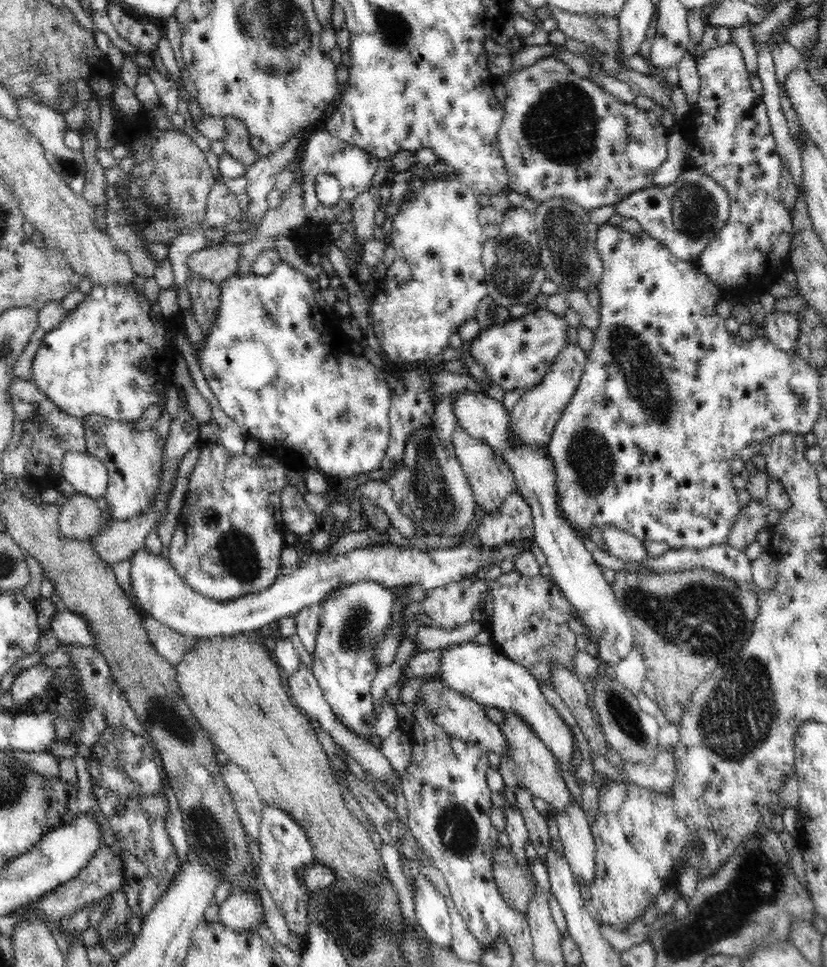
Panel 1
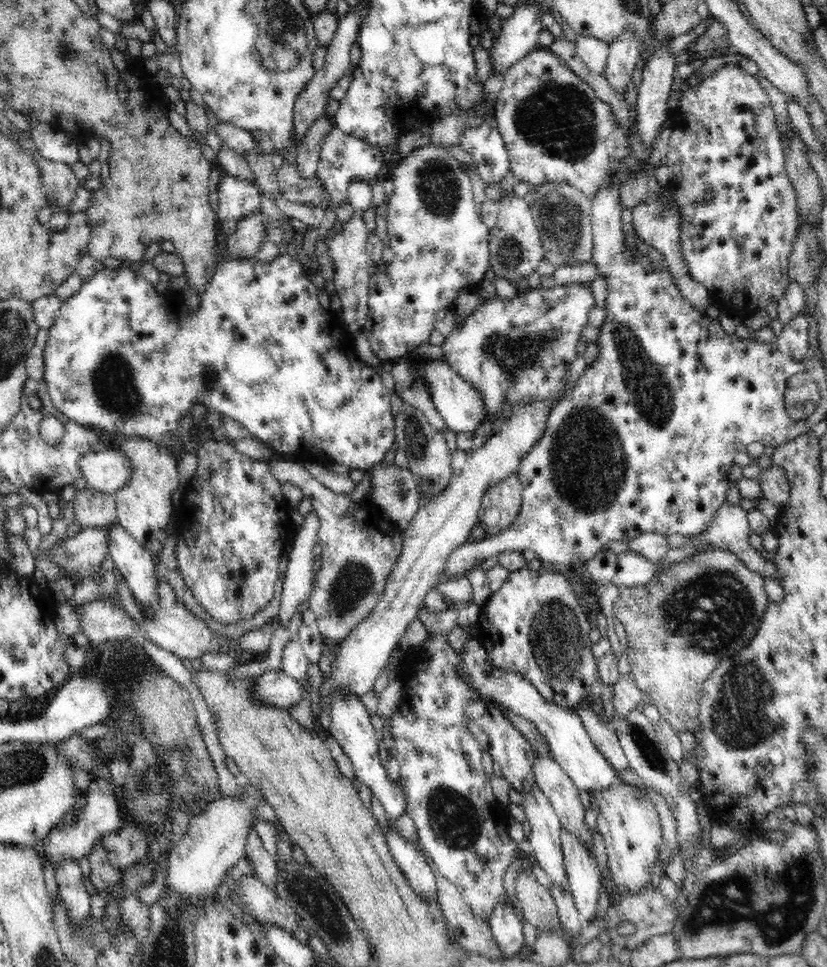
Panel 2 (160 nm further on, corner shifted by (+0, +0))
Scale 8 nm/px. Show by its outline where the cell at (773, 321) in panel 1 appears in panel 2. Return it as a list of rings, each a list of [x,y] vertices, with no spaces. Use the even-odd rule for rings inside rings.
[[[798,313],[787,325],[784,325],[777,339],[778,348],[782,353],[800,360],[810,356],[808,347],[808,318]]]

